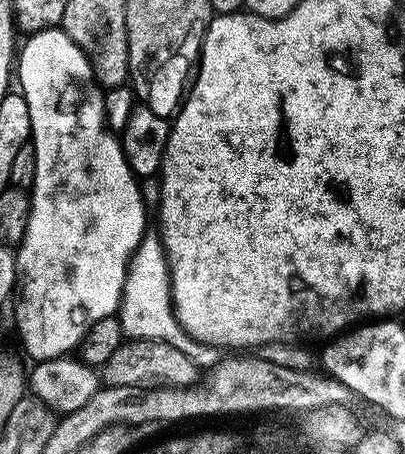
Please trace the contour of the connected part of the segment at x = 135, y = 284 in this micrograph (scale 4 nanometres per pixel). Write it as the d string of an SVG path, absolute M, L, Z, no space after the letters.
M156 235L141 237L138 247L128 262L128 274L124 280L124 290L120 296L118 310L120 326L128 339L139 339L149 343L167 343L182 351L197 367L212 367L217 364L217 346L203 345L195 341L180 325L172 303L172 282L168 272L168 259L164 256L164 246Z

